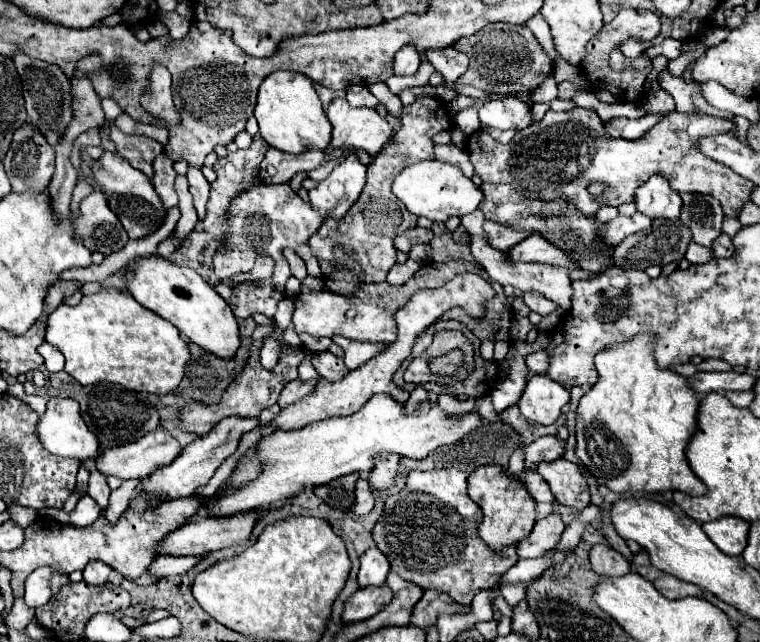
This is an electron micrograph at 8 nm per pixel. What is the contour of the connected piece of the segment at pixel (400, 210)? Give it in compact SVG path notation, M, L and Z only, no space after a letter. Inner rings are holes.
M419 96L411 106L403 108L401 116L401 128L393 134L393 140L389 146L379 152L379 156L373 158L373 162L367 168L367 184L359 196L359 200L353 204L353 208L337 222L337 230L333 230L329 240L319 240L319 232L309 240L313 256L321 264L321 272L333 272L333 256L331 246L335 242L345 244L361 264L365 264L365 282L383 282L387 278L389 268L395 264L397 248L393 244L395 236L403 234L405 230L411 230L417 226L417 216L411 214L391 192L391 182L401 172L401 168L419 162L419 160L431 160L433 154L433 136L441 130L451 128L451 118L447 104L441 102L437 96ZM327 244L327 246L321 246Z

